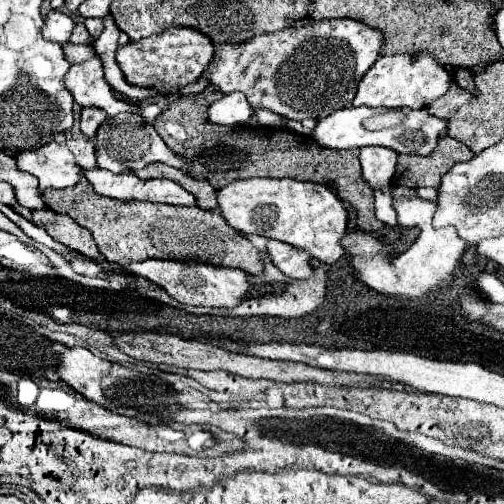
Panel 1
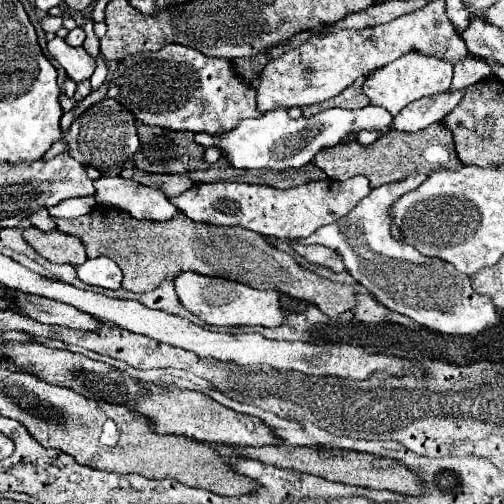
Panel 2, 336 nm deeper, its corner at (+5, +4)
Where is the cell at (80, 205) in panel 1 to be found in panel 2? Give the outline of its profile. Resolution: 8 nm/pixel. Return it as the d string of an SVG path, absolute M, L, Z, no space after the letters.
M97 206L89 216L77 220L57 220L57 228L63 234L77 236L87 250L87 258L107 256L117 262L123 272L123 288L131 292L149 292L165 278L175 278L181 272L197 272L235 280L259 290L279 290L291 298L315 304L331 318L357 306L355 286L337 284L305 270L291 254L275 248L253 230L193 224L183 212L177 212L177 216L165 224L157 224L133 220L129 214L105 206Z

